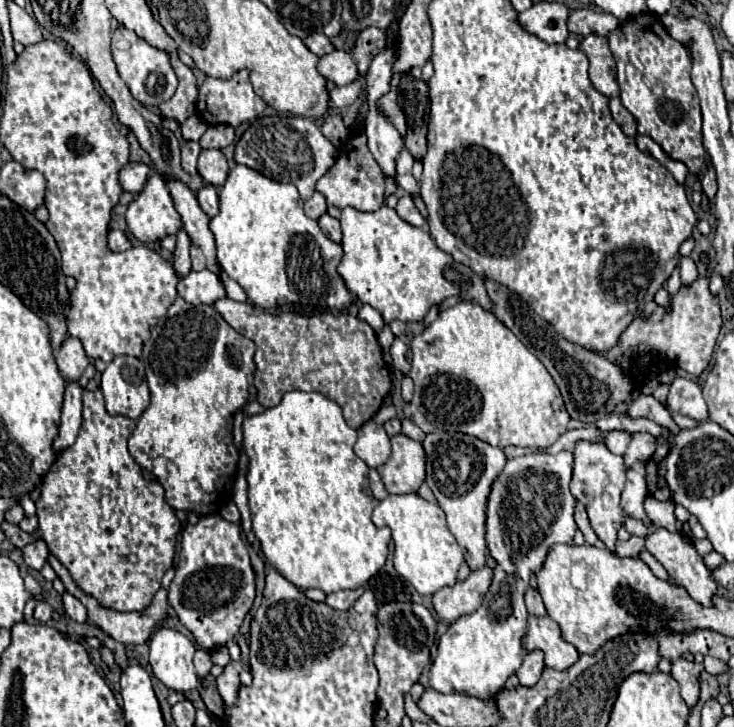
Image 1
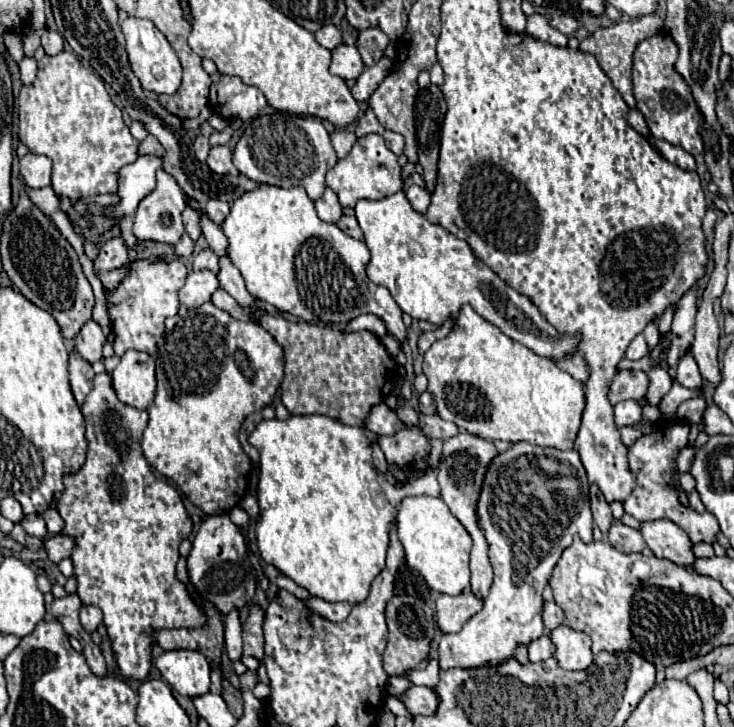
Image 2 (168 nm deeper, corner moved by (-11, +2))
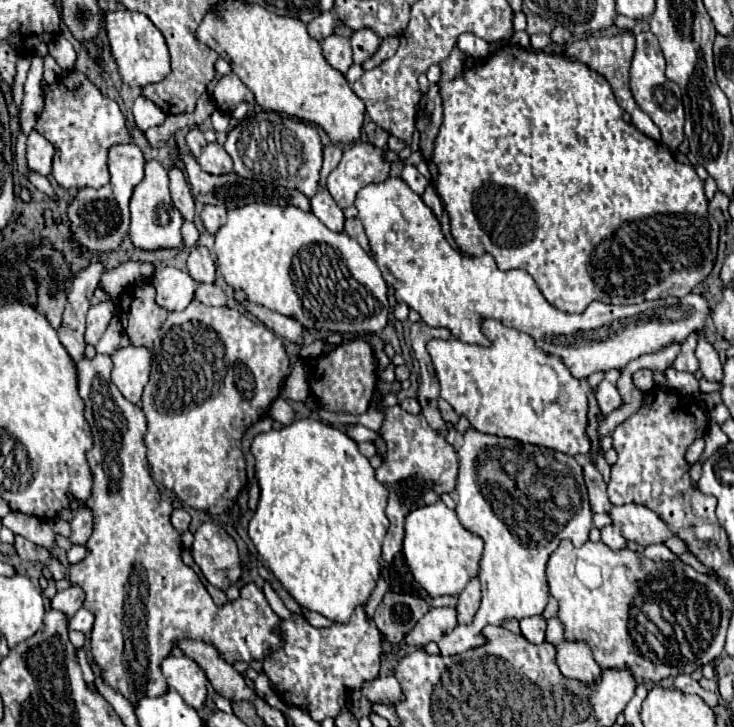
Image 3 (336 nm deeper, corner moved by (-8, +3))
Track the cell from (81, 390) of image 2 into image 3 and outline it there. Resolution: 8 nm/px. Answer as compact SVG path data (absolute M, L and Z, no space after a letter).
M94 262L86 270L82 270L76 276L76 280L72 282L72 290L68 294L68 300L66 300L62 326L58 330L58 336L74 362L78 362L84 356L84 346L86 346L84 320L86 320L86 312L90 308L90 298L92 298L94 290L98 288L100 274L102 274L100 262Z

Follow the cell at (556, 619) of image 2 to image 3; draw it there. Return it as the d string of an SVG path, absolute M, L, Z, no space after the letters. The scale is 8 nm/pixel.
M550 618L548 622L548 630L546 630L546 642L558 646L560 642L564 642L564 626L560 624L558 618Z

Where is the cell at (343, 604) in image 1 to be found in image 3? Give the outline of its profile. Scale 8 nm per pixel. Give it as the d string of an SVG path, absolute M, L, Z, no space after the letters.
M304 610L304 618L306 618L314 628L328 628L328 626L334 624L334 622L328 620L326 616L320 616L318 612L308 612L308 610Z

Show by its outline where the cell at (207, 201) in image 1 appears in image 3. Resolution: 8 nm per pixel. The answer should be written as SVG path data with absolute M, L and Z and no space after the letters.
M204 206L200 218L202 218L202 222L204 222L204 228L214 236L214 234L220 230L220 226L224 224L224 220L226 220L226 208Z

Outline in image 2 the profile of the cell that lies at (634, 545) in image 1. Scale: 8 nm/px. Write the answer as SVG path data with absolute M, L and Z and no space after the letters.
M613 523L611 525L609 543L621 553L641 553L647 547L643 535L637 529L631 529L623 523Z

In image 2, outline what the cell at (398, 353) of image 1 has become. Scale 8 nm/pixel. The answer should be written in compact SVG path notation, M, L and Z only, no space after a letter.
M267 183L257 185L253 191L245 191L231 205L231 213L223 221L223 231L229 239L229 257L245 279L247 291L275 305L293 317L309 323L341 323L351 321L363 313L375 313L387 323L387 331L399 341L407 341L407 327L401 321L401 309L395 305L387 289L369 281L365 267L369 261L369 249L363 241L345 235L335 223L325 223L317 217L315 205L303 187L273 187Z

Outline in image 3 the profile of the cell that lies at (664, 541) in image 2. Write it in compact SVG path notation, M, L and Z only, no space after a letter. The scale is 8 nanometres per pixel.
M640 504L612 506L608 516L612 518L612 524L620 528L626 540L634 540L642 546L662 544L666 538L672 536L672 532L668 532L668 526L660 520L660 516L656 516L656 512Z

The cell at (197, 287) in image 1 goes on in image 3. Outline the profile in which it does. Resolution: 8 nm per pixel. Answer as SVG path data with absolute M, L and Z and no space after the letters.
M178 268L156 270L152 284L156 288L156 304L168 312L184 310L194 300L196 280Z

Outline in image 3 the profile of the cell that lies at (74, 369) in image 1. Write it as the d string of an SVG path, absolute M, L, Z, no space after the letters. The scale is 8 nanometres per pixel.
M102 302L102 304L90 306L88 316L86 316L86 344L98 344L106 326L110 324L112 314L114 314L112 302Z

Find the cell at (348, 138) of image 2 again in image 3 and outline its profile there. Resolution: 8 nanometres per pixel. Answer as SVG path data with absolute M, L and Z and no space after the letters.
M330 144L324 148L324 162L322 162L322 170L320 170L320 186L326 186L326 176L338 166L342 158L342 148L336 144Z

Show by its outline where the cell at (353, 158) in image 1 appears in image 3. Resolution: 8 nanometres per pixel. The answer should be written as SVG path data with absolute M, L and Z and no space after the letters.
M356 142L344 148L340 164L328 176L328 192L340 208L354 204L362 186L386 180L390 166L382 150L372 144Z

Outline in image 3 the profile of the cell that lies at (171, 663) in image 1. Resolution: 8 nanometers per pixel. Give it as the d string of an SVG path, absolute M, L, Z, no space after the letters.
M172 654L162 662L162 672L168 686L174 688L190 708L204 708L208 678L192 658L184 654Z

